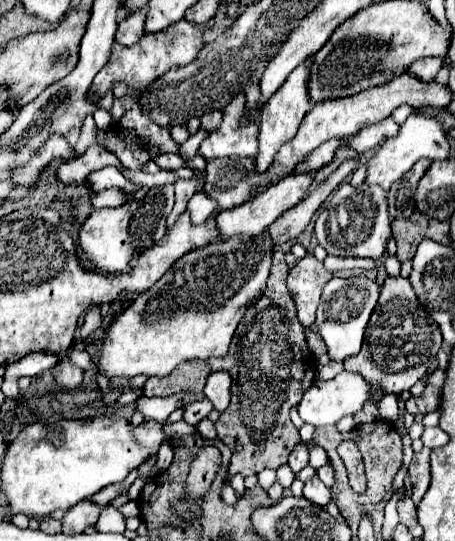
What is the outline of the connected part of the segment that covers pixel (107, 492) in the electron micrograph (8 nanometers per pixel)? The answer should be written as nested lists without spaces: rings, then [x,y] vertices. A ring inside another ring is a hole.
[[[132,471],[132,473],[130,473],[122,483],[116,483],[116,485],[112,485],[112,487],[104,487],[100,493],[96,493],[96,495],[92,497],[92,501],[94,501],[96,505],[100,505],[100,507],[110,505],[112,499],[116,499],[116,497],[122,495],[122,493],[128,493],[128,489],[130,489],[130,485],[134,483],[136,477],[138,477],[138,473]]]

